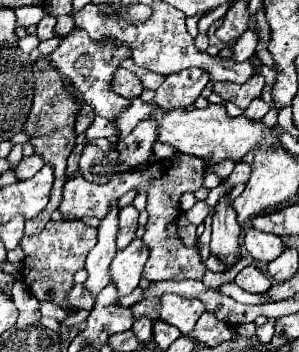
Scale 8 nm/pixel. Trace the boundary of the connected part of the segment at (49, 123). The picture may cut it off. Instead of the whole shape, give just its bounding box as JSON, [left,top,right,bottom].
[23,57,79,235]

